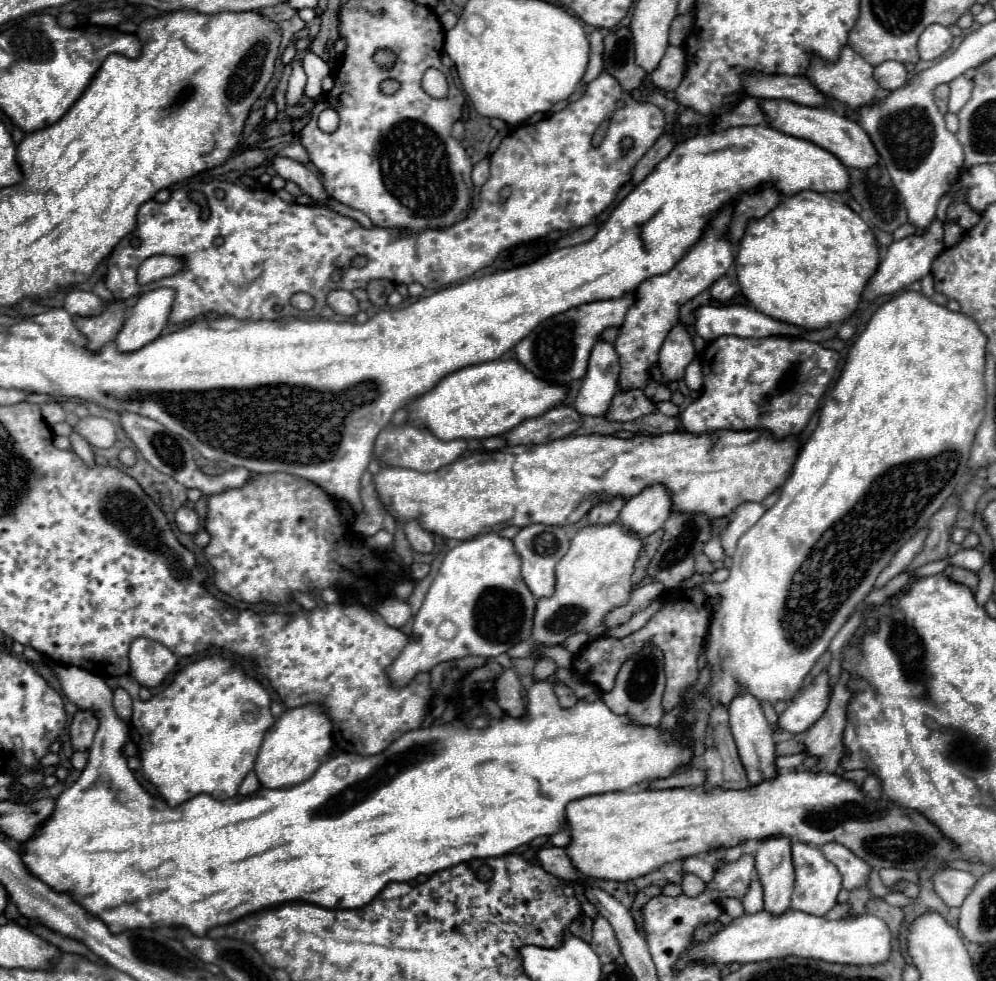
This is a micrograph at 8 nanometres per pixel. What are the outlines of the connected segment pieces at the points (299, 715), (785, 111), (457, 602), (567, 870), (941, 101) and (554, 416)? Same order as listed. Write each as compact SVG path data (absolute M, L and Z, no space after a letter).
M309 704L303 708L287 710L265 734L265 740L255 760L255 774L261 786L295 786L297 782L305 782L305 778L313 776L313 772L321 764L323 756L327 756L331 746L331 720L321 712L319 706Z
M763 100L761 108L767 114L767 118L769 118L773 128L777 128L777 130L781 130L781 132L785 132L789 136L797 136L797 138L809 140L809 142L829 150L831 154L835 154L849 168L867 170L867 168L873 168L879 162L877 150L875 150L869 134L865 134L861 124L851 120L849 116L835 114L835 110L825 108L825 106L809 108L809 106L793 104L789 100Z
M489 532L473 540L459 542L455 548L451 548L445 554L439 574L433 580L423 600L423 606L413 618L413 630L411 630L407 646L401 650L395 662L387 668L389 684L397 688L407 686L409 682L413 682L417 674L431 672L433 666L447 660L457 660L465 656L495 658L507 652L517 642L531 638L533 612L535 612L535 596L531 594L531 590L525 586L521 578L521 558L515 554L511 540L501 538L495 532Z
M555 846L541 848L541 850L537 852L537 856L539 856L541 866L543 866L549 874L553 874L553 876L557 876L557 878L561 878L561 880L575 880L575 878L579 878L579 876L577 876L577 870L571 866L569 856L565 854L565 848L555 848Z
M947 84L937 86L937 90L935 90L935 100L937 100L937 106L939 106L941 114L947 114L947 100L949 100L949 86L947 86Z
M555 406L537 418L527 418L505 434L509 446L545 444L573 434L581 426L581 414L569 406Z

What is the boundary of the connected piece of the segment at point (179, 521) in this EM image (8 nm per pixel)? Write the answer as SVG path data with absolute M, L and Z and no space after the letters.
M181 506L177 512L175 512L175 524L181 532L187 532L187 534L195 534L199 530L199 518L195 514L193 508L187 508L187 506Z

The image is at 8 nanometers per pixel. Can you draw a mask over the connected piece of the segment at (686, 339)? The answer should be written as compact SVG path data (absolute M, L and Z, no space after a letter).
M683 324L673 326L659 352L659 370L663 374L663 382L667 384L671 380L683 378L685 368L693 358L695 358L695 348L687 328Z

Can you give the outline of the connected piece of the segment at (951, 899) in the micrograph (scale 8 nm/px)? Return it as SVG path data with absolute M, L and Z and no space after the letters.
M949 866L939 868L931 876L931 880L933 880L933 890L947 906L961 906L961 902L965 900L965 896L973 890L973 886L977 882L977 878L973 874L955 870Z

